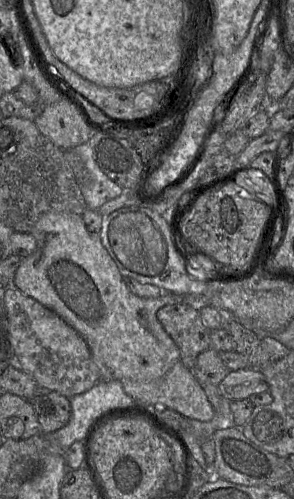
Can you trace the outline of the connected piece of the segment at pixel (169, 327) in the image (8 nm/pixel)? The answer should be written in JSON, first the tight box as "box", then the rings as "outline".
{"box":[157,304,211,371],"outline":[[[187,304],[165,305],[158,310],[157,319],[179,348],[183,364],[192,371],[198,355],[211,348],[211,330],[203,324],[199,310]]]}

